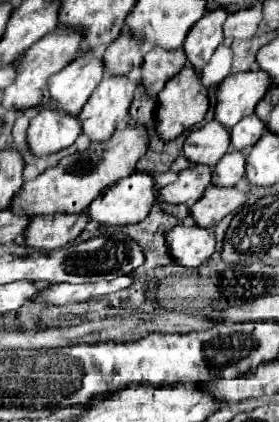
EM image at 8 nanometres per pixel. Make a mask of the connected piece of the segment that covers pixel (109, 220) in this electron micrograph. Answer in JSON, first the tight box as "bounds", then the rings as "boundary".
{"bounds":[86,172,154,226],"boundary":[[[134,172],[132,176],[114,182],[86,210],[92,222],[100,226],[126,226],[144,220],[154,204],[152,176]]]}

